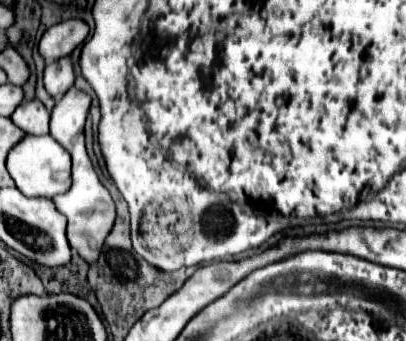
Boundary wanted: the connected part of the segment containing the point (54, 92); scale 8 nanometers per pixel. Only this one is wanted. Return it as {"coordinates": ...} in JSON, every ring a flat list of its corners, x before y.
{"coordinates":[[61,58,45,66,43,86,51,98,59,100,73,86,73,82,75,82,75,74,73,74,73,66,69,58]]}

